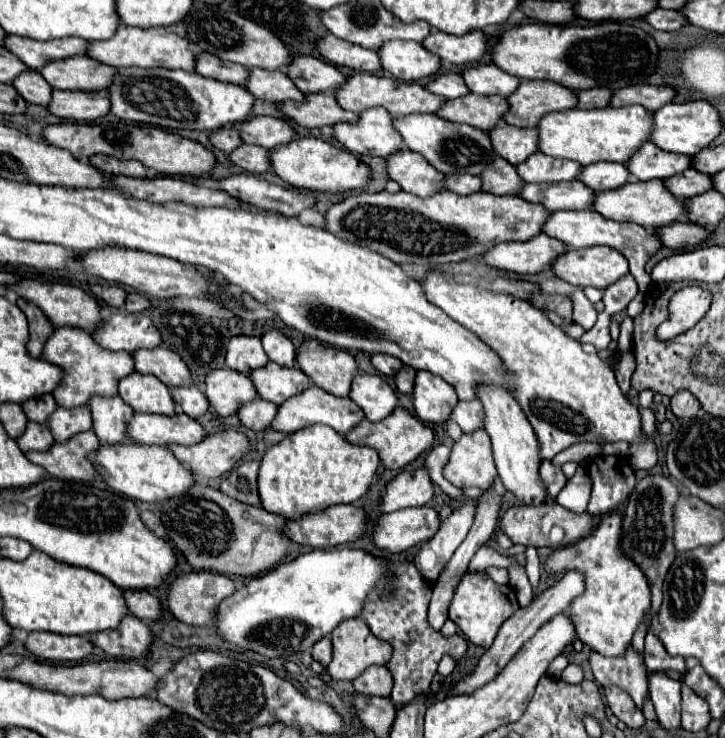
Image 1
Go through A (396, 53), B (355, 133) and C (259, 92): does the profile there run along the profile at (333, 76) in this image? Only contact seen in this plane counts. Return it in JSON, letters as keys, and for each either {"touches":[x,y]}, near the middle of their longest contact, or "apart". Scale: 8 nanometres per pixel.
{"A":"apart","B":"apart","C":{"touches":[293,83]}}

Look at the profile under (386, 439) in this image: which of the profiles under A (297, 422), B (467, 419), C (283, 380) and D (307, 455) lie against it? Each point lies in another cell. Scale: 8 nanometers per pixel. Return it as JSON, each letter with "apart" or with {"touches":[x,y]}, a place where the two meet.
{"A":{"touches":[354,426]},"B":"apart","C":"apart","D":{"touches":[367,446]}}

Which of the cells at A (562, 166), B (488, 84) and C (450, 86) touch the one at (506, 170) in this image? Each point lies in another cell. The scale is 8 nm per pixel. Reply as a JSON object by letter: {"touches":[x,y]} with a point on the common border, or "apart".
{"A":{"touches":[518,174]},"B":"apart","C":"apart"}

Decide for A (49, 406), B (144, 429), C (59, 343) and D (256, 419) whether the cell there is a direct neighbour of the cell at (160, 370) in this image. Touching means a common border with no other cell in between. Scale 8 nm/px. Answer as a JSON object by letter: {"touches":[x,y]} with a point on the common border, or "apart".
{"A":"apart","B":"apart","C":{"touches":[133,361]},"D":"apart"}

